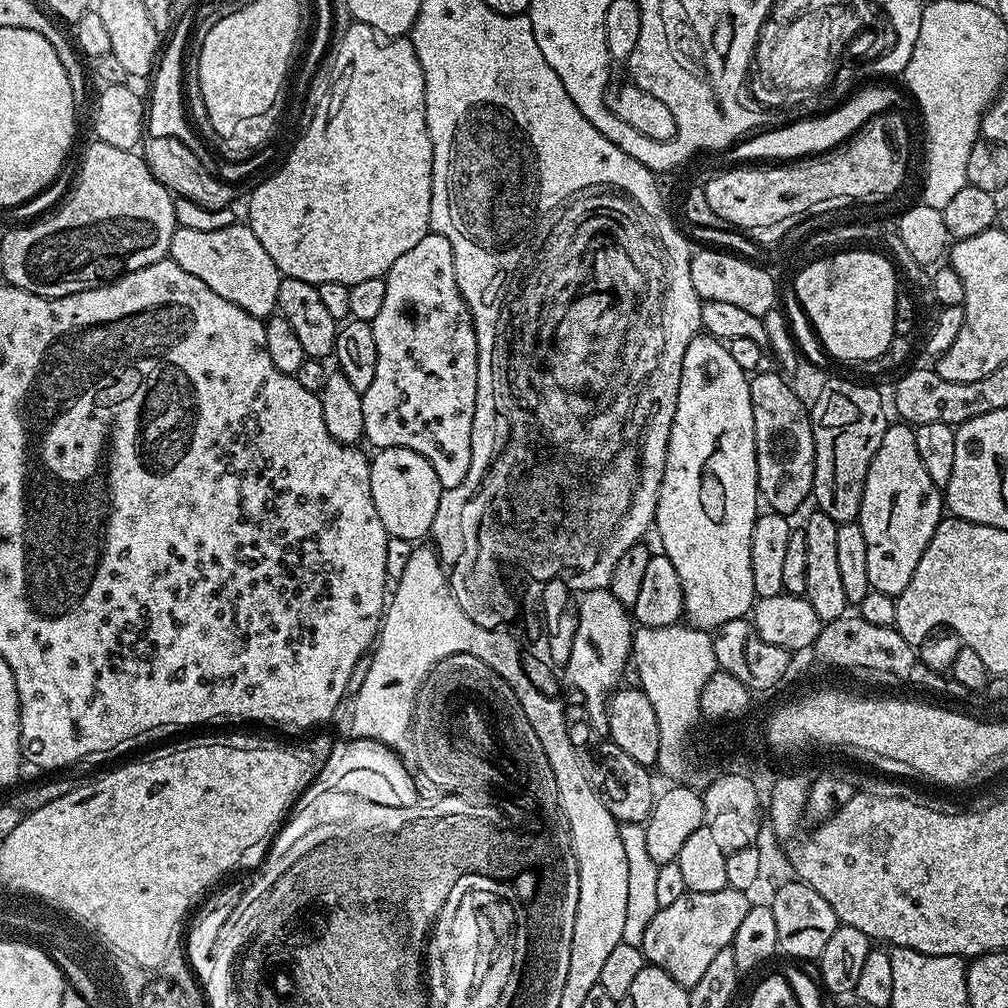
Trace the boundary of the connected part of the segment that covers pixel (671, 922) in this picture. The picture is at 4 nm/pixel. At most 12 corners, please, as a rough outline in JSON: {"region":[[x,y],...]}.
{"region":[[730,887],[659,908],[645,961],[692,988],[749,907]]}

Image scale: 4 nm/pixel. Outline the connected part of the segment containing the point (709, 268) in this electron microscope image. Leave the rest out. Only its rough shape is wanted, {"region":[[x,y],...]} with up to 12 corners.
{"region":[[693,251],[690,282],[701,301],[731,302],[761,318],[776,304],[767,267]]}

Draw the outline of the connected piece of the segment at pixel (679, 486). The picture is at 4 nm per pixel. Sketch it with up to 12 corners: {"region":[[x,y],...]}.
{"region":[[686,346],[654,532],[684,616],[758,597],[750,376]]}

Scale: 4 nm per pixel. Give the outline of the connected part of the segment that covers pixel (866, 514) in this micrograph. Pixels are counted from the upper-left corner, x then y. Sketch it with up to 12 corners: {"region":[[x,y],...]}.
{"region":[[889,423],[858,517],[871,591],[897,597],[945,516],[915,427]]}

